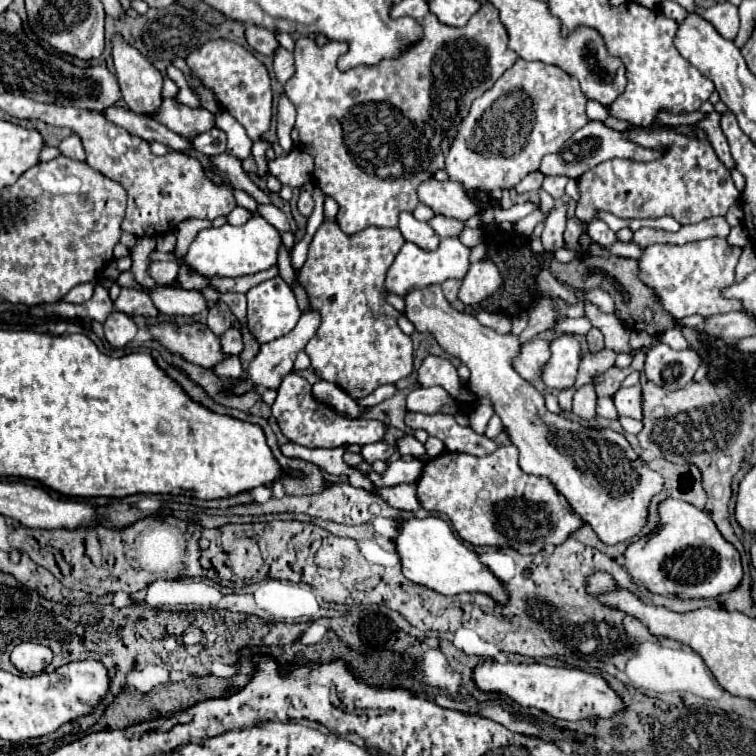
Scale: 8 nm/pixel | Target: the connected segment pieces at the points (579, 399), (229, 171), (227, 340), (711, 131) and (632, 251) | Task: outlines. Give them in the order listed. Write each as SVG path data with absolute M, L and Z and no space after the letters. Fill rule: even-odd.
M583 385L581 389L577 389L575 397L573 397L573 413L579 415L581 419L593 419L595 417L595 389L593 385Z
M221 153L221 155L217 155L217 157L211 157L211 165L213 165L217 171L221 171L235 189L241 189L241 191L249 193L257 203L271 203L269 195L267 195L265 191L261 191L261 189L249 179L249 175L243 171L241 161L239 161L237 157L233 157L233 155L229 155L229 153Z
M231 327L229 331L225 331L225 335L221 335L221 347L227 355L239 355L243 351L241 331L237 327Z
M717 111L707 113L707 115L705 115L701 121L697 121L695 125L705 131L707 139L709 139L711 147L715 149L717 157L721 159L721 163L731 169L735 163L733 163L733 157L731 157L731 153L729 153L729 143L727 143L727 139L725 139L723 131L721 131L721 113L717 113Z
M613 243L611 247L609 247L615 255L619 255L619 257L631 257L631 259L639 259L641 255L643 255L643 249L637 245L637 243Z

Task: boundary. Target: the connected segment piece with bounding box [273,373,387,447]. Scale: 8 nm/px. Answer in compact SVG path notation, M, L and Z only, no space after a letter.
M287 373L283 377L277 393L279 395L273 403L273 415L275 415L283 435L303 447L339 447L343 443L369 445L369 443L383 441L383 437L387 433L387 425L383 421L347 419L347 417L341 417L331 407L327 407L325 403L315 401L311 395L311 385L295 373Z

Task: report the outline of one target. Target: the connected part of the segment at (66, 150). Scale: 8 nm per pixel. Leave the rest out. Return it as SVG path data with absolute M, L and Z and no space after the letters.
M73 133L73 135L69 135L67 139L63 139L63 141L61 141L59 151L61 151L61 155L65 155L65 157L77 159L77 161L85 161L85 153L83 153L81 139L79 139L75 133Z

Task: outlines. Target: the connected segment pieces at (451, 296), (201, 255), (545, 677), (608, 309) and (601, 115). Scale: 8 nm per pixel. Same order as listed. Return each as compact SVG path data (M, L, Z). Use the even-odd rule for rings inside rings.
M449 279L449 281L445 281L443 285L443 293L447 295L447 301L455 301L457 299L457 291L459 291L459 287L461 287L461 281L457 281L457 279Z
M253 215L241 227L225 223L223 227L203 229L191 243L185 261L205 277L241 277L277 265L281 243L281 233L261 215Z
M487 661L473 671L473 681L483 691L505 693L523 707L535 707L549 713L551 717L567 719L567 721L613 717L627 709L625 701L601 675L573 667L569 669L569 667L549 667L541 663Z
M593 289L593 291L585 293L585 295L587 295L587 299L589 299L591 303L595 303L601 311L605 311L605 313L613 313L613 311L615 311L615 305L613 305L613 301L611 301L611 297L609 297L607 291Z
M589 101L587 103L587 117L589 119L599 119L599 121L605 121L609 117L609 111L605 105L597 103L597 101Z

